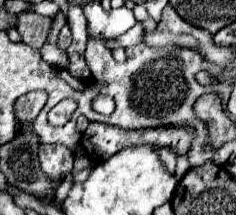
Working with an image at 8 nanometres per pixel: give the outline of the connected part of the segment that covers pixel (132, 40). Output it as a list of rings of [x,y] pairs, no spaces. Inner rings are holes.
[[[137,22],[129,31],[116,39],[106,41],[105,45],[111,51],[116,48],[127,48],[142,42],[144,27],[143,24]]]

